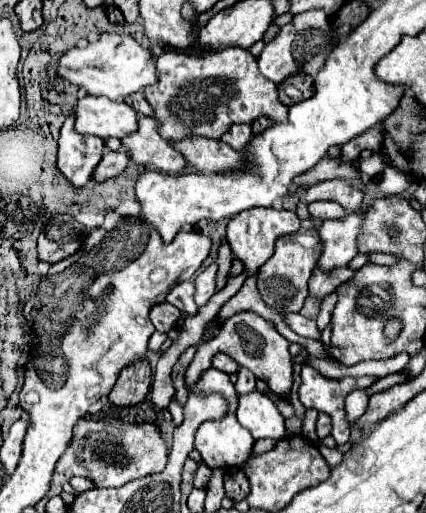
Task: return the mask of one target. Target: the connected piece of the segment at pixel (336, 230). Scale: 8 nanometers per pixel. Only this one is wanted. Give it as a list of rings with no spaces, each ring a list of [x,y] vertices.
[[[354,211],[344,215],[342,219],[324,221],[320,227],[322,241],[326,241],[326,249],[318,259],[322,269],[334,269],[334,265],[346,265],[358,255],[358,237],[364,227],[364,211]]]

